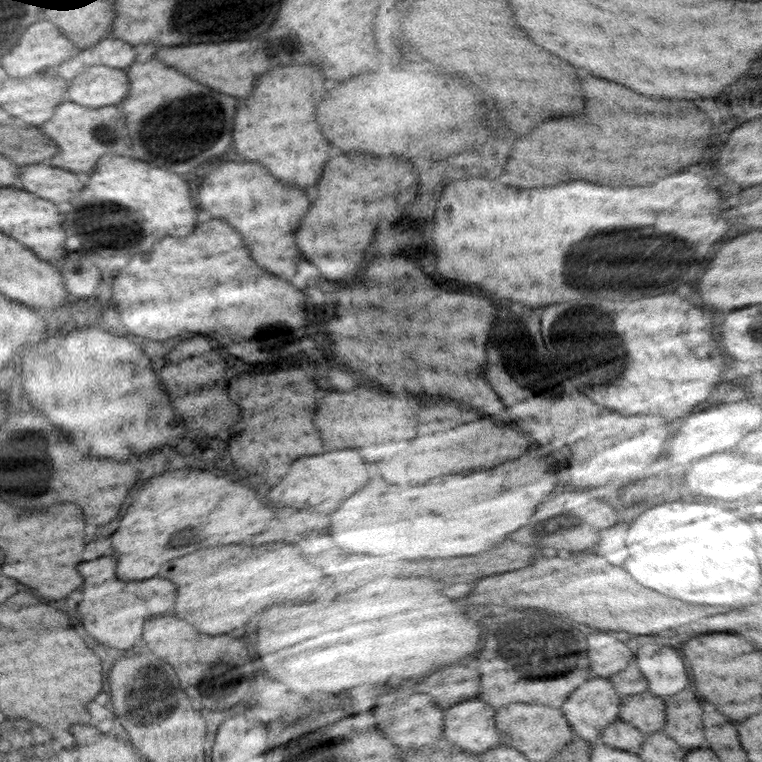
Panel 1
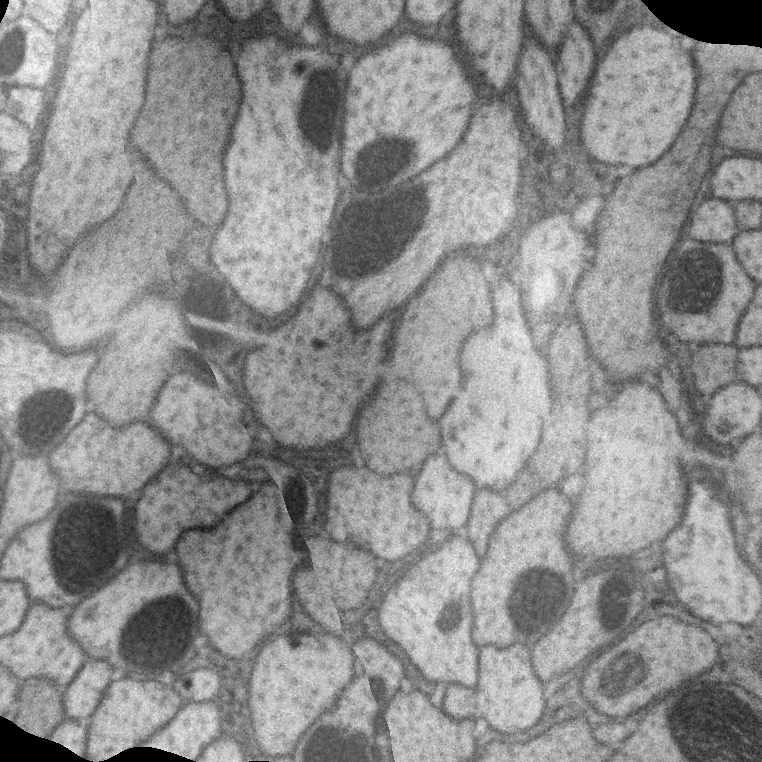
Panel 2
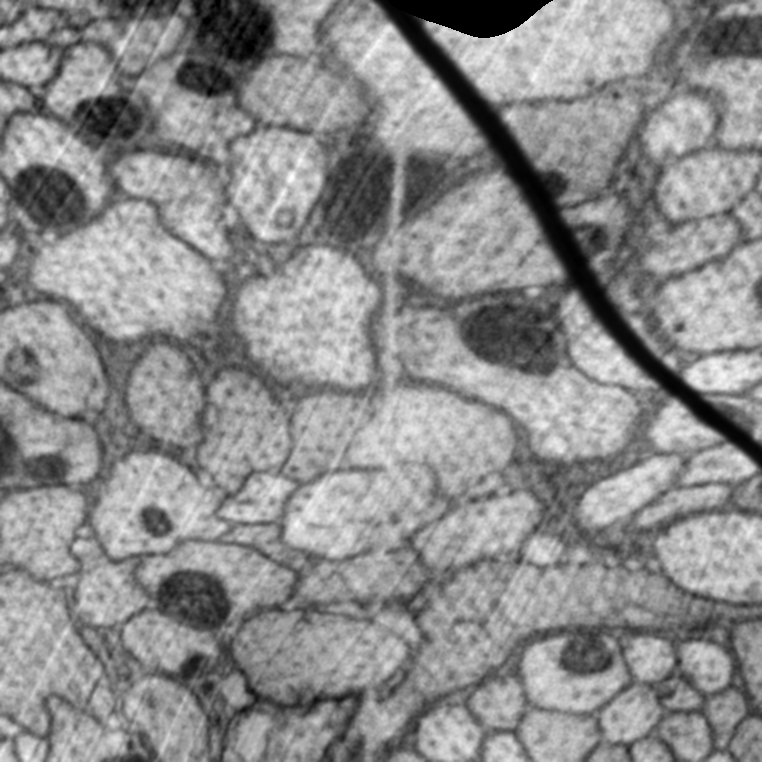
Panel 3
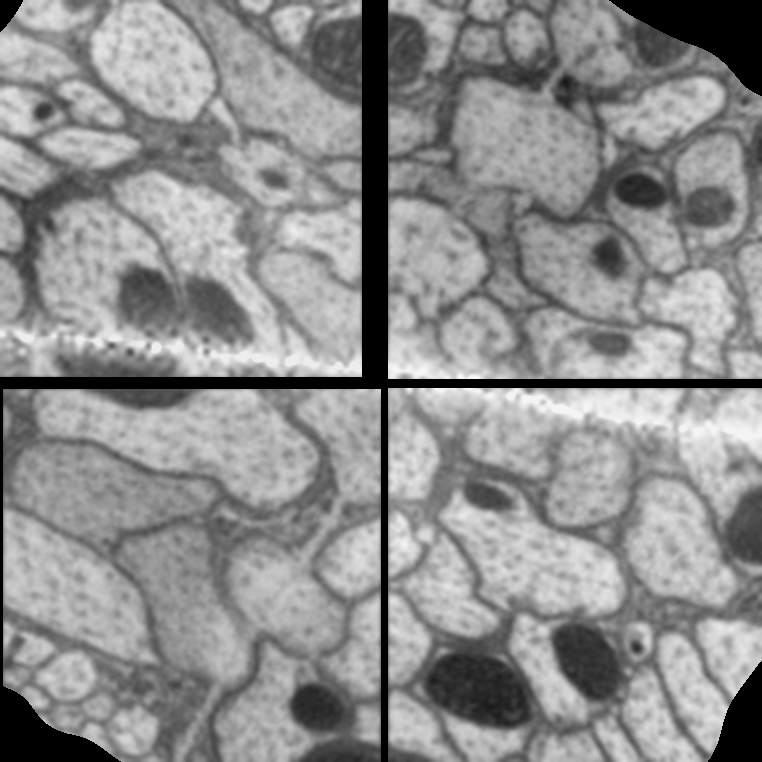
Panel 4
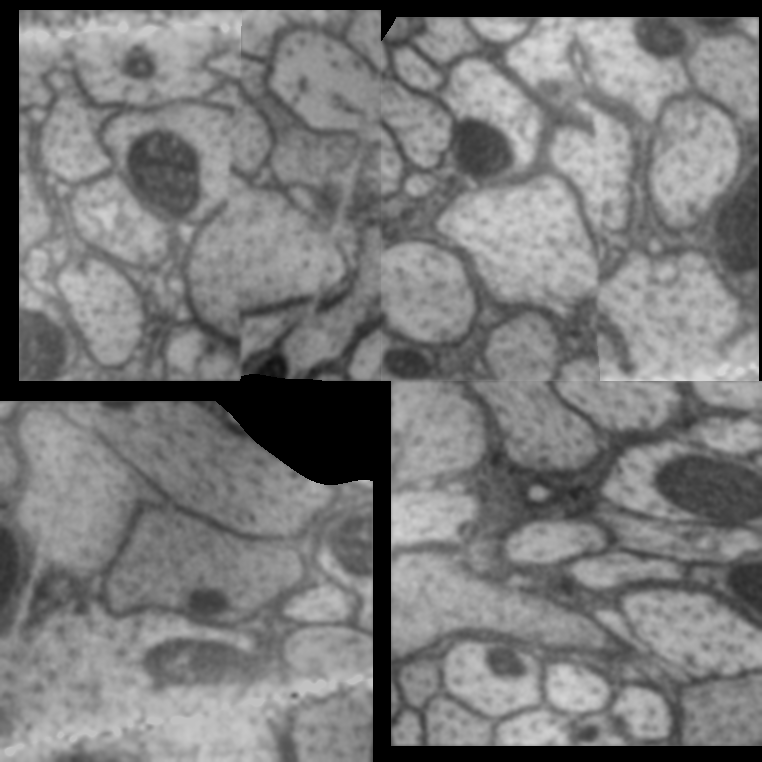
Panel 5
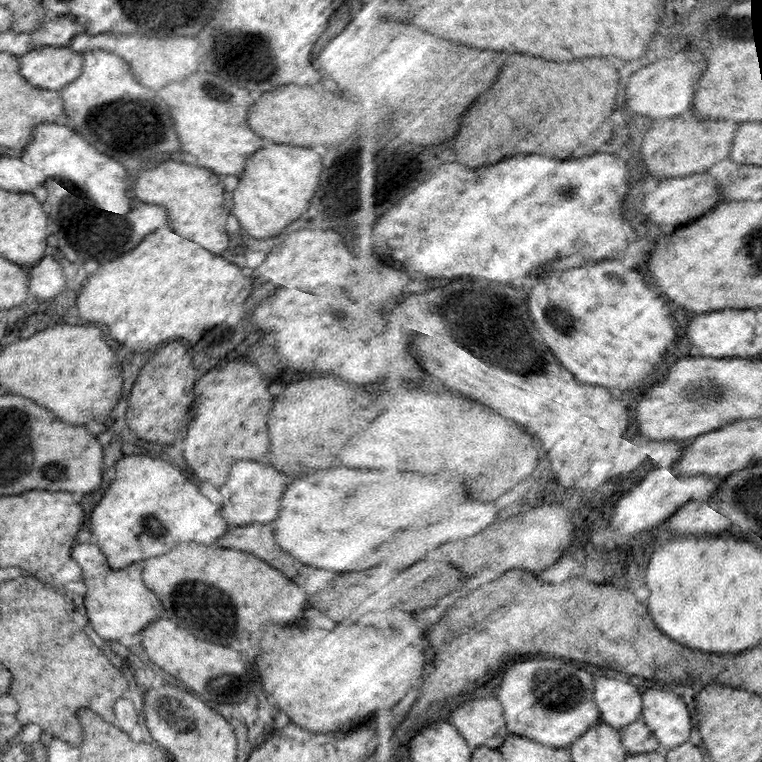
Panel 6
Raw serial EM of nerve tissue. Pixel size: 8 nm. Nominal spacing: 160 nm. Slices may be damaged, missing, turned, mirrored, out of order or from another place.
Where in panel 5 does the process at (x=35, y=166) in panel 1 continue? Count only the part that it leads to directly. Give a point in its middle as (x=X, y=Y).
(x=409, y=67)

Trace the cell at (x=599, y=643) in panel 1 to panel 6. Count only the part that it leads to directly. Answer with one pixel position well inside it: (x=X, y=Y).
(x=620, y=703)

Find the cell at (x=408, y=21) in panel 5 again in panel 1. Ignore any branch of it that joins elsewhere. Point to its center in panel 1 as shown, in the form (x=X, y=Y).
(x=28, y=146)

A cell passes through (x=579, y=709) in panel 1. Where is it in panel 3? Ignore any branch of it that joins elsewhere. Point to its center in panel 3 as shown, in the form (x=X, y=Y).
(x=634, y=714)

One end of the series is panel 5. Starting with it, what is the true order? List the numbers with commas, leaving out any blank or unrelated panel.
5, 3, 6, 2, 4, 1

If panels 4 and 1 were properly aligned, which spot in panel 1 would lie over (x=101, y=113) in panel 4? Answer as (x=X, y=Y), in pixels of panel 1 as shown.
(x=689, y=485)

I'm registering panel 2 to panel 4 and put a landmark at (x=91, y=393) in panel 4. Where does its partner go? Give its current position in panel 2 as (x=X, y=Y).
(x=293, y=70)

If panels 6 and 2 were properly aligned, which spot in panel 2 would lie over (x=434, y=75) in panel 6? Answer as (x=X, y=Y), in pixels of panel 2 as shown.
(x=129, y=262)

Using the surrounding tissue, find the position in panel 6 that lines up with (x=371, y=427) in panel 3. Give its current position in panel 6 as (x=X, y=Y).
(x=369, y=425)

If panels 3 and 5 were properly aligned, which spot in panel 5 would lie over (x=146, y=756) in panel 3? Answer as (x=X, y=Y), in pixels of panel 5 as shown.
(x=71, y=321)

